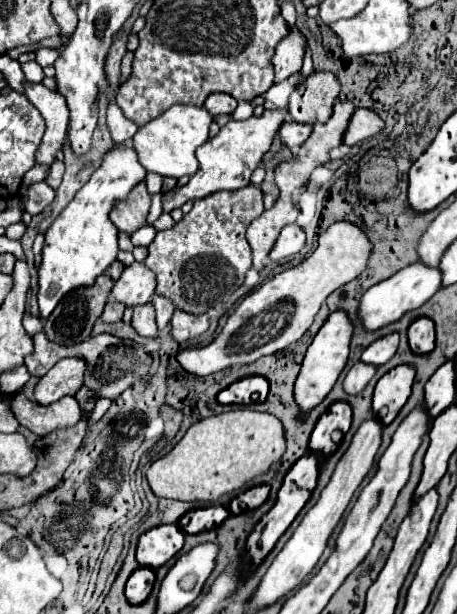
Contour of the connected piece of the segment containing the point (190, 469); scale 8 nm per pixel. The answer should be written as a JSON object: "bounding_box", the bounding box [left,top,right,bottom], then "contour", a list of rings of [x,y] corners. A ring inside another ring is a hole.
{"bounding_box":[147,410,283,502],"contour":[[[231,410],[195,422],[169,454],[149,466],[147,482],[157,498],[215,502],[219,496],[243,488],[251,478],[265,474],[283,452],[283,426],[275,416],[255,410]]]}

